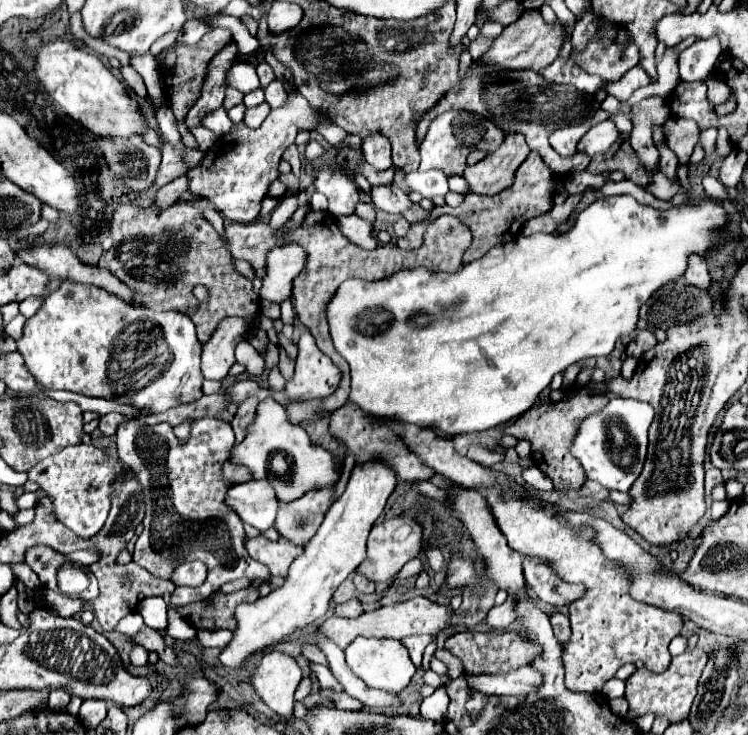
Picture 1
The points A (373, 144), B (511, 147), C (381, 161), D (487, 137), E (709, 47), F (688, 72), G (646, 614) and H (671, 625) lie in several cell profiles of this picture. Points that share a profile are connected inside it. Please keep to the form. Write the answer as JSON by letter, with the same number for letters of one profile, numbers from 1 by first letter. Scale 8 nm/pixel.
{"A":1,"B":2,"C":1,"D":3,"E":4,"F":4,"G":5,"H":5}

